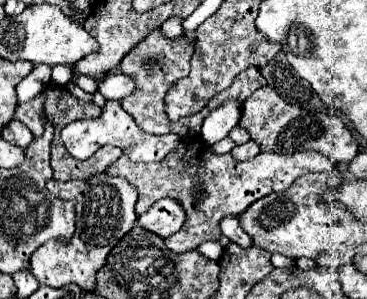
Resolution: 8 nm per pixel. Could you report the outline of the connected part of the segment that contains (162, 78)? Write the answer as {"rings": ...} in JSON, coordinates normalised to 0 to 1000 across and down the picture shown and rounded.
{"rings":[[[422,97],[362,171],[351,171],[351,184],[341,184],[341,197],[330,204],[324,231],[373,271],[373,304],[362,318],[330,331],[330,351],[341,371],[351,371],[368,391],[373,418],[390,438],[406,438],[417,452],[477,445],[493,458],[542,458],[548,411],[466,411],[450,365],[444,365],[444,324],[450,324],[455,298],[477,271],[488,271],[493,258],[515,251],[520,184],[526,184],[526,144],[520,137],[510,137],[504,124],[455,130],[433,110],[433,97]]]}

